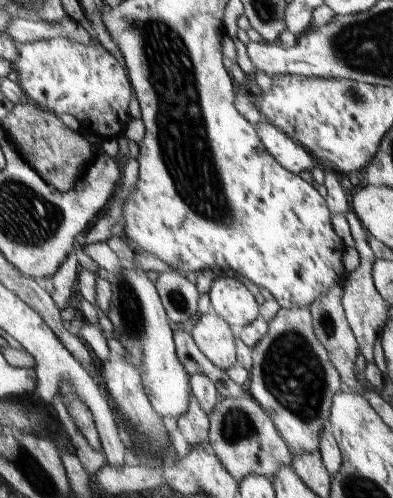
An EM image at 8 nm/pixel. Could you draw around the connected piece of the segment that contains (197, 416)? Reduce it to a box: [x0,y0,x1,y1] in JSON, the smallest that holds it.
[177,394,210,446]

